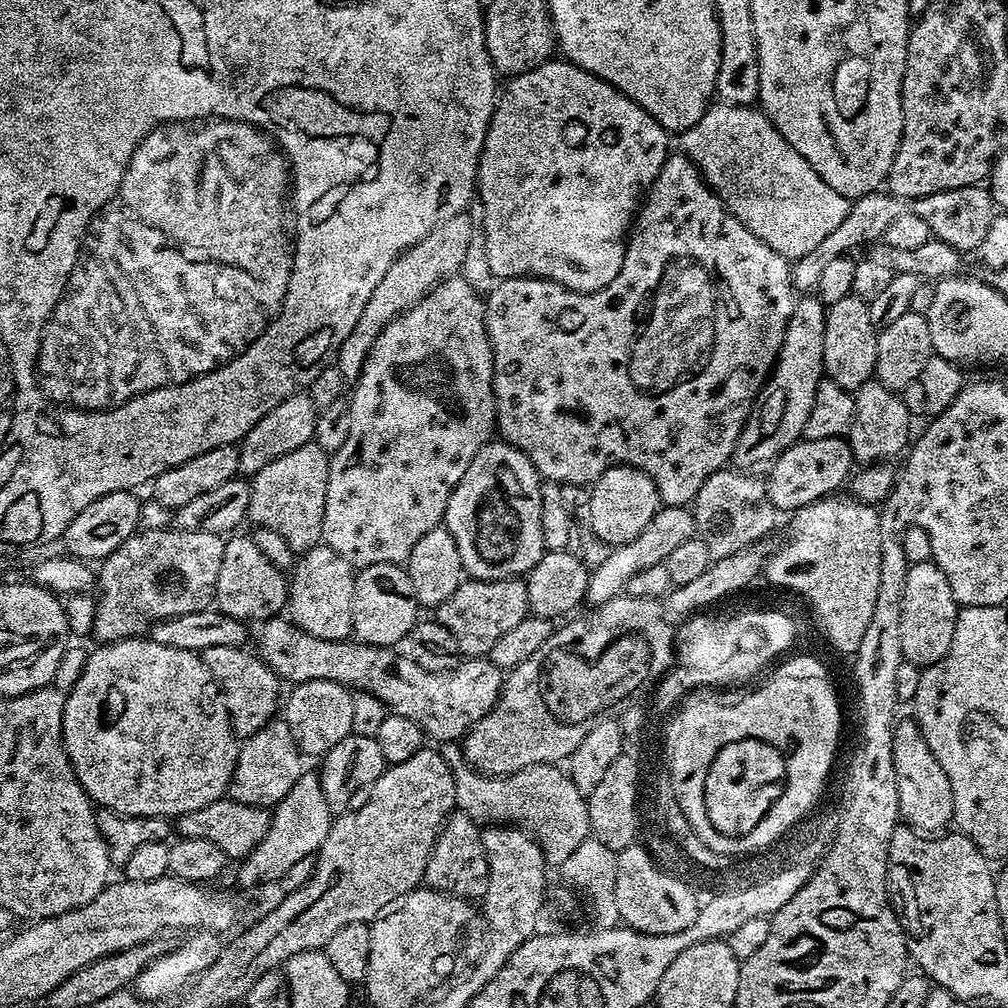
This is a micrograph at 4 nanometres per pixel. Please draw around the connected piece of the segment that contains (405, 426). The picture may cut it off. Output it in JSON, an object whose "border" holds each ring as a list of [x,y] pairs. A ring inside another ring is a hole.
{"border":[[[491,352],[480,360],[480,364],[472,366],[476,366],[478,372],[484,372],[484,384],[476,384],[476,396],[480,396],[480,400],[476,400],[476,412],[468,408],[468,396],[464,396],[466,412],[444,408],[440,398],[430,398],[422,390],[428,388],[426,368],[416,360],[408,360],[408,364],[388,364],[388,368],[380,368],[379,362],[372,360],[365,367],[362,380],[368,385],[358,389],[356,397],[350,400],[350,438],[330,460],[324,519],[323,543],[342,554],[353,568],[363,570],[383,564],[407,565],[418,542],[445,523],[448,503],[458,482],[466,478],[466,470],[470,470],[474,458],[493,439],[498,428],[496,394],[492,390],[496,381],[496,355]],[[372,384],[380,384],[380,389]]]}

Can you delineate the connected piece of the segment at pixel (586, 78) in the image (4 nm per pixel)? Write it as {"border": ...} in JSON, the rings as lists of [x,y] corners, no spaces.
{"border":[[[571,62],[556,63],[541,64],[533,72],[515,77],[509,83],[512,85],[505,92],[503,89],[496,106],[496,113],[492,116],[492,125],[488,128],[484,153],[480,155],[478,200],[484,203],[482,225],[486,232],[487,252],[490,253],[490,270],[493,277],[500,280],[523,280],[525,278],[552,280],[561,288],[587,294],[606,290],[606,286],[610,286],[610,282],[614,282],[614,278],[618,278],[618,274],[622,274],[624,256],[628,252],[628,239],[630,229],[634,224],[634,217],[641,207],[642,197],[655,184],[664,165],[668,163],[670,136],[645,108],[635,104],[628,96],[623,96],[619,90],[607,84],[606,81],[599,80],[598,77],[590,75],[586,70],[577,68]]]}

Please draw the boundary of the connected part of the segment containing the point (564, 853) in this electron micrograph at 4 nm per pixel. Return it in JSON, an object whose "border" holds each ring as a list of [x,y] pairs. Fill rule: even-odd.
{"border":[[[539,764],[503,778],[489,778],[471,767],[463,767],[455,769],[459,807],[477,822],[523,822],[540,841],[549,865],[565,864],[577,852],[578,846],[593,835],[588,801],[563,767]]]}

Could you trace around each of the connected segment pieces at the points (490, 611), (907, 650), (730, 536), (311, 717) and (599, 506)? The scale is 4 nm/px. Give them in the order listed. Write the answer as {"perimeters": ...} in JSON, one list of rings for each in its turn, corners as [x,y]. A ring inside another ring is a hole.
{"perimeters":[[[[523,579],[478,580],[466,582],[456,591],[454,598],[450,598],[445,604],[441,604],[438,609],[438,620],[458,640],[459,651],[465,657],[484,658],[491,654],[494,646],[501,638],[506,634],[510,634],[510,630],[514,630],[514,626],[522,626],[522,622],[529,619],[531,606],[532,603],[528,597],[528,586]]],[[[935,562],[911,565],[905,601],[902,602],[901,640],[898,643],[903,659],[922,670],[942,662],[942,658],[950,654],[950,646],[954,646],[956,620],[960,617],[960,609],[954,598],[954,590],[950,590],[946,574],[942,574]]],[[[721,470],[714,473],[702,486],[702,490],[696,495],[694,501],[694,515],[696,518],[696,530],[699,539],[706,542],[710,549],[713,561],[734,558],[734,554],[742,554],[747,548],[755,548],[776,528],[776,516],[778,509],[768,493],[767,483],[759,480],[756,474],[745,474],[740,470]]],[[[313,678],[307,684],[295,689],[292,697],[287,697],[286,719],[296,739],[296,746],[305,757],[327,757],[346,737],[353,735],[355,702],[354,696],[345,685],[327,678]]],[[[611,468],[603,478],[596,481],[591,492],[592,528],[598,539],[609,540],[612,546],[637,540],[662,507],[660,492],[656,489],[652,477],[638,468]]]]}

